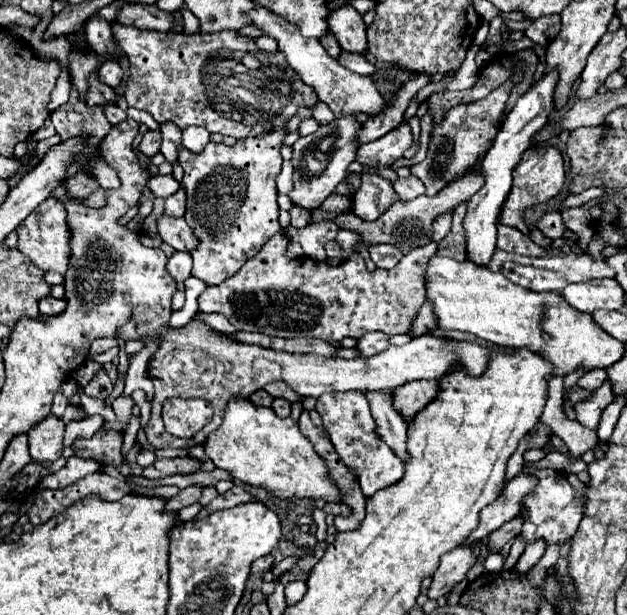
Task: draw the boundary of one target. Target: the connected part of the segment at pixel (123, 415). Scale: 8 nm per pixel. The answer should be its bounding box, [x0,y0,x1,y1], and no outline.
[103,396,135,430]

